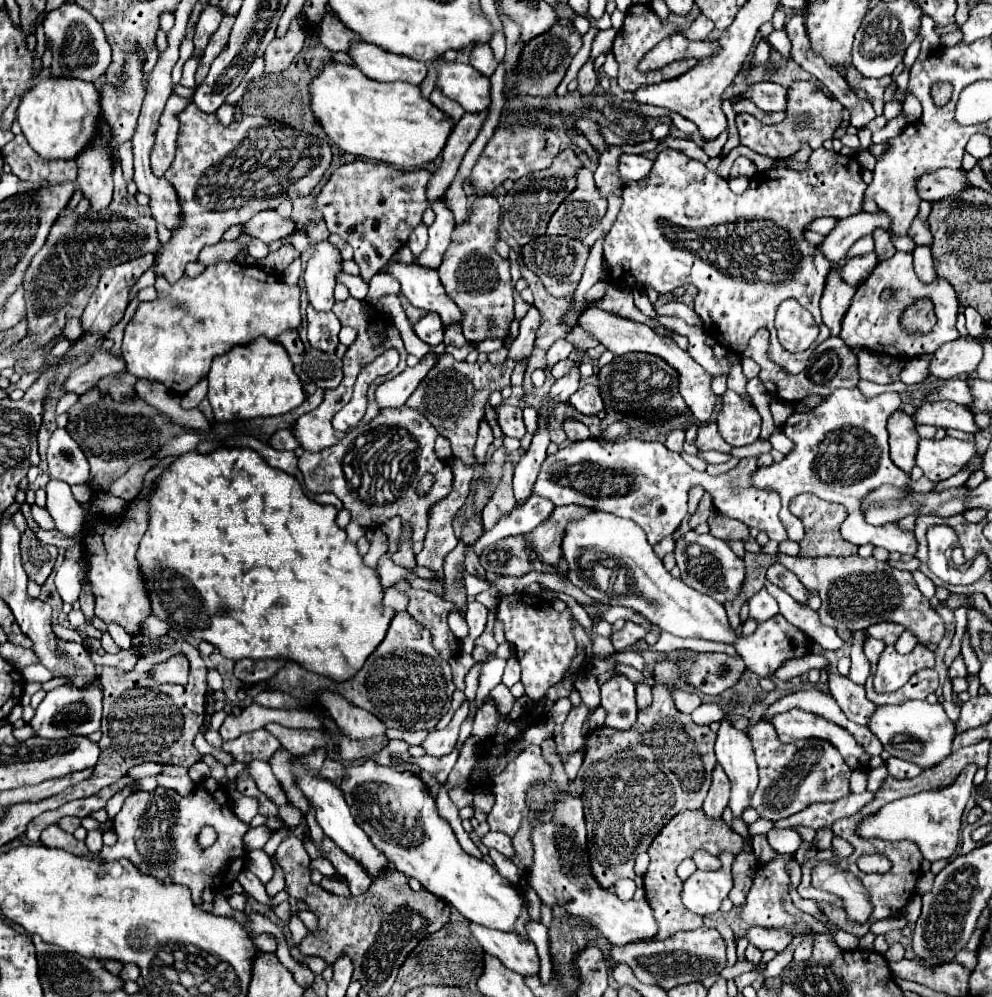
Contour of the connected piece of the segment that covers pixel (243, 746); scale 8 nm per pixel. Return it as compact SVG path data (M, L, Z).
M266 728L248 732L238 736L236 740L228 740L222 744L222 750L234 756L238 762L252 762L252 760L270 760L270 756L280 748L278 738L272 736Z

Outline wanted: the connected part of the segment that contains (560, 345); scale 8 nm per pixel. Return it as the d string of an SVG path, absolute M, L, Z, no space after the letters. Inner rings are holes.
M556 340L556 342L550 346L550 350L546 352L546 364L548 364L548 368L552 368L552 366L554 366L556 362L560 362L560 360L566 360L572 350L574 350L574 346L572 346L570 342L566 342L566 340Z

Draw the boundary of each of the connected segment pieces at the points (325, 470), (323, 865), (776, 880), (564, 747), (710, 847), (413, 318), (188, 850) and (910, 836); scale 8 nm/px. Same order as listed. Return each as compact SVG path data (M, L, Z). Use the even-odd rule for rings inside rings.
M410 408L380 410L380 414L366 426L354 426L346 436L324 450L304 452L300 456L300 472L304 476L304 486L314 492L336 494L344 508L350 510L352 520L362 528L378 528L390 518L398 516L402 524L412 528L410 544L414 554L422 550L428 510L434 502L442 500L450 492L452 472L446 462L438 460L434 454L436 428L418 412ZM424 474L434 476L434 484L428 494L418 494L418 484Z
M318 858L310 863L310 872L319 871L323 876L334 876L336 871L334 866L327 859Z
M776 852L774 860L758 866L756 876L754 876L754 884L752 884L748 896L746 896L746 904L740 906L740 912L738 912L740 920L744 920L750 926L762 926L762 928L790 928L794 934L802 934L808 928L806 922L800 916L790 914L784 908L784 902L782 902L782 898L786 894L790 894L790 874L788 874L786 864L793 858L794 854L788 855Z
M580 704L580 706L574 706L564 722L564 728L560 732L560 736L554 738L556 742L556 750L560 756L564 754L570 754L574 750L580 750L584 746L584 736L582 736L582 724L588 716L588 706L586 704Z
M684 810L684 812L678 812L662 828L662 832L654 838L654 842L648 848L650 866L648 866L648 872L644 874L644 890L645 898L654 910L656 924L658 924L658 934L654 936L656 940L664 940L664 938L672 936L678 930L696 930L704 924L702 916L692 914L682 904L682 900L680 900L682 880L676 874L678 864L684 858L692 858L692 854L700 848L708 850L710 854L722 854L722 852L738 854L742 850L742 838L722 818L716 818L716 820L708 818L708 816L704 816L702 810Z
M400 294L400 300L402 300L402 308L404 308L404 312L406 312L406 316L408 316L408 320L410 320L410 324L414 326L418 320L422 320L422 316L426 316L428 312L426 310L420 310L420 308L414 308L402 294Z
M206 778L186 796L162 786L152 792L134 792L126 798L122 810L114 818L118 842L114 846L104 846L100 850L100 858L104 862L126 858L142 874L150 874L156 880L172 878L174 884L188 886L192 892L192 902L200 906L204 888L218 876L221 875L221 882L227 885L236 880L240 870L244 870L244 834L250 830L250 824L244 824L232 812L226 788L216 788L216 783L214 778ZM206 824L218 832L218 838L214 846L200 850L196 846L196 834Z
M968 764L960 772L958 780L942 790L918 792L912 796L888 802L876 814L864 816L856 828L856 834L866 840L868 838L878 838L878 840L888 840L888 842L910 840L920 848L922 856L930 862L936 862L940 858L950 858L960 842L962 814L964 814L964 808L972 796L974 772L976 772L976 766Z

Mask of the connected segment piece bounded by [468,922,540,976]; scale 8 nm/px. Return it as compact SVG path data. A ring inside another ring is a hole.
M468 924L472 936L480 942L484 952L502 960L502 964L522 976L532 976L540 970L540 960L532 940L522 940L516 932L490 930L482 924Z

